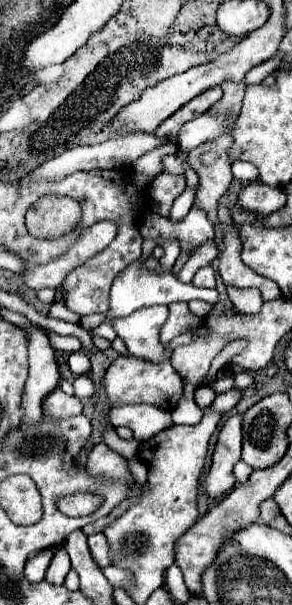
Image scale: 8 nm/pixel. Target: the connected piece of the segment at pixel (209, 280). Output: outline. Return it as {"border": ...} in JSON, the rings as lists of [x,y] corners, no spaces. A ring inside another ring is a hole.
{"border":[[[211,265],[201,267],[193,277],[195,287],[215,287],[215,271]]]}

